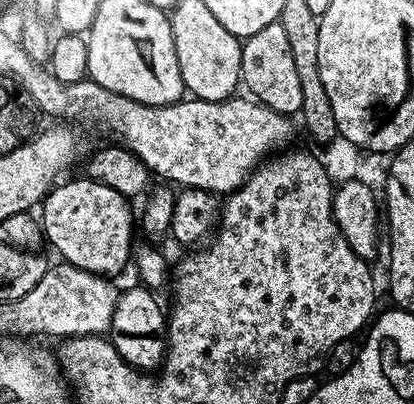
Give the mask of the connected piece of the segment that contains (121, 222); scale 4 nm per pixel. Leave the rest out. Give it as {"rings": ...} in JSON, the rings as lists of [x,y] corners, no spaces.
{"rings":[[[83,176],[81,180],[66,182],[56,185],[42,203],[41,221],[46,241],[56,248],[66,263],[99,276],[114,277],[113,274],[119,273],[128,260],[130,263],[133,256],[135,216],[133,218],[131,214],[130,201],[117,190],[104,184],[104,181],[90,180],[87,176]]]}

